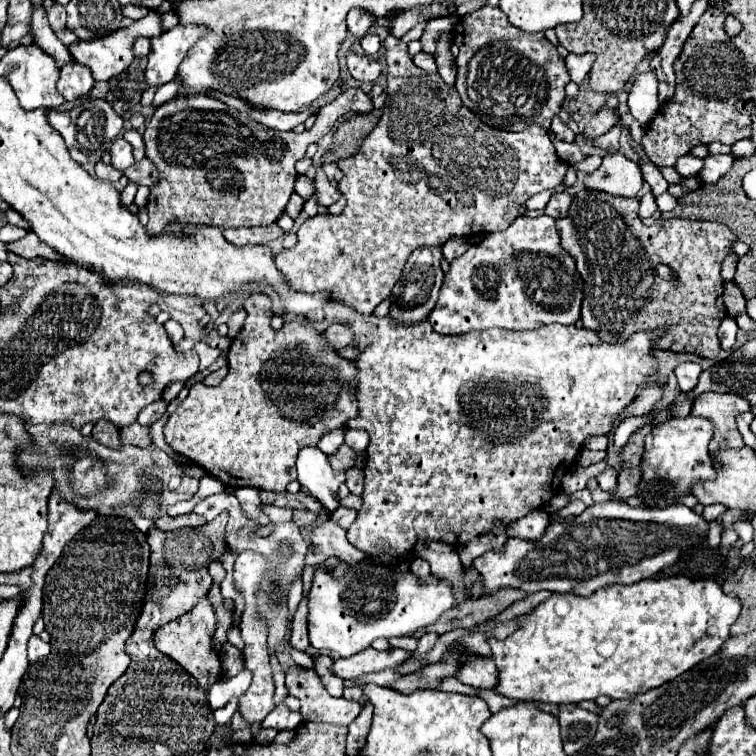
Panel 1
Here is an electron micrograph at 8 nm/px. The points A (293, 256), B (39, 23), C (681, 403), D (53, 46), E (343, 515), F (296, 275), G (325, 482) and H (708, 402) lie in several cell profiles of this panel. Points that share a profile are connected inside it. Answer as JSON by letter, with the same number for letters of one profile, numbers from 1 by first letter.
{"A":1,"B":2,"C":3,"D":2,"E":4,"F":1,"G":5,"H":6}

